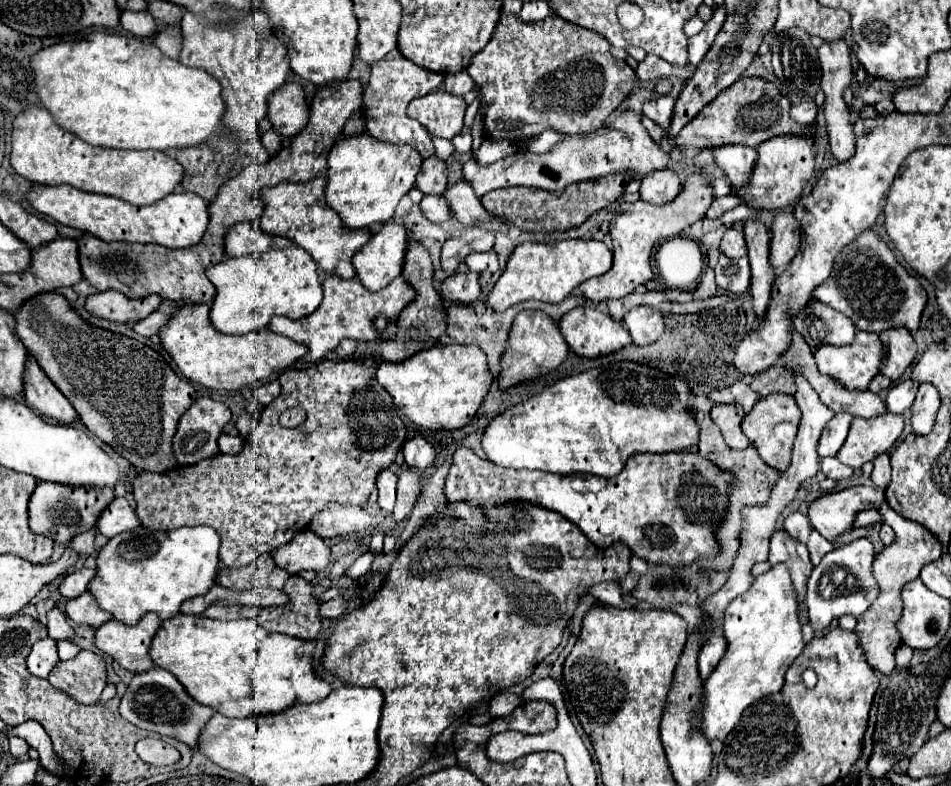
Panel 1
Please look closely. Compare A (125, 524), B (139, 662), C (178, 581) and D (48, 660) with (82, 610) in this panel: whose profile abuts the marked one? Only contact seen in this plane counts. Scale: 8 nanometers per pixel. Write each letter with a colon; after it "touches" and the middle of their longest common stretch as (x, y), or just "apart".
A: apart
B: touches (104, 622)
C: touches (99, 605)
D: apart

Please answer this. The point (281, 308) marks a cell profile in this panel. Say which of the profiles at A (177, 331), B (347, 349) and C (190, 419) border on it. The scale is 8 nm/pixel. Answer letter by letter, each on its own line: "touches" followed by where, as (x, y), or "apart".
A: touches (227, 333)
B: apart
C: apart

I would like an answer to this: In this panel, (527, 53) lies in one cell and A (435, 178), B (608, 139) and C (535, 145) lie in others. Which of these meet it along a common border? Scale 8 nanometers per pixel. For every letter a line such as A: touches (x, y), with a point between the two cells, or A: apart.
A: apart
B: touches (590, 132)
C: touches (548, 129)

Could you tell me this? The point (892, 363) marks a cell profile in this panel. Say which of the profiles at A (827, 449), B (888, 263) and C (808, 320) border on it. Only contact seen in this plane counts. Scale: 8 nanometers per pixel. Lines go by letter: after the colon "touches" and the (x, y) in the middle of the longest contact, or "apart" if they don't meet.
A: apart
B: touches (895, 327)
C: apart

